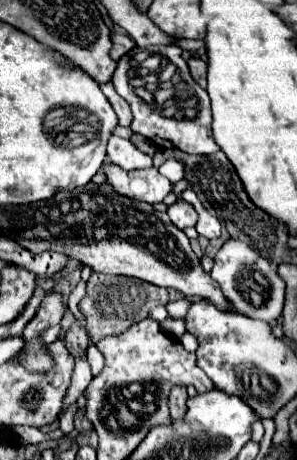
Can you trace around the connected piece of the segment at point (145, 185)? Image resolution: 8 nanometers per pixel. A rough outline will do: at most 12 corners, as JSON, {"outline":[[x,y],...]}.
{"outline":[[103,163],[107,183],[133,201],[161,203],[171,181],[155,167]]}

